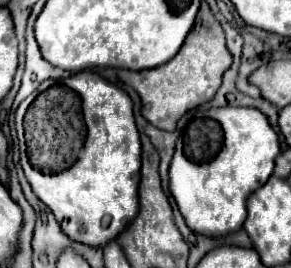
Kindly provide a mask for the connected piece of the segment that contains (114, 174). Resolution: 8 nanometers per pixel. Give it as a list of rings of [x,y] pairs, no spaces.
[[[80,72],[68,76],[66,86],[80,94],[84,122],[88,126],[88,140],[78,154],[72,168],[58,174],[42,174],[22,162],[24,174],[34,194],[54,210],[62,232],[72,240],[86,246],[106,246],[126,230],[138,214],[138,184],[140,184],[140,136],[132,116],[130,96],[106,82],[94,72]]]

